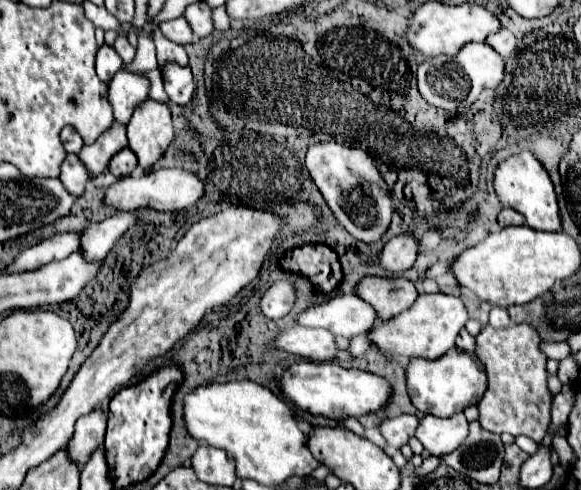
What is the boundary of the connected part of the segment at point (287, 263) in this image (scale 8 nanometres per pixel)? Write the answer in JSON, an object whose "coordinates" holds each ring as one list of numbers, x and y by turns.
{"coordinates":[[327,244,297,246,289,254,285,252,285,256,279,258,279,264,289,272,307,276,315,290,323,294,335,290,343,278,339,258]]}

